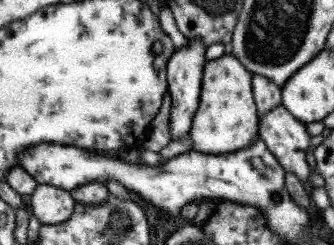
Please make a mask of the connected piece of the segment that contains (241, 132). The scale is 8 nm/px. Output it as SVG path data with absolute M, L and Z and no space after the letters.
M230 53L205 62L200 93L190 129L192 151L224 155L254 145L259 117L251 90L252 74Z

